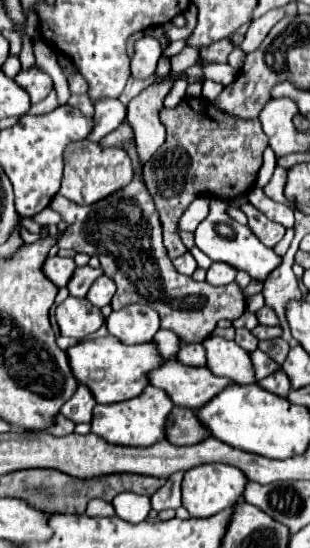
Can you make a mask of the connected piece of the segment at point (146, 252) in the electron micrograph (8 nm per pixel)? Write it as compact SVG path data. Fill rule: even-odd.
M137 178L121 192L109 196L109 200L77 206L57 194L51 200L51 208L67 222L67 230L61 234L57 246L97 256L103 272L117 284L117 292L111 300L113 310L129 304L149 304L157 310L161 328L173 330L185 342L203 342L211 336L221 318L237 320L245 312L245 294L237 282L211 286L209 282L197 282L175 270L163 246L161 222L153 198Z

